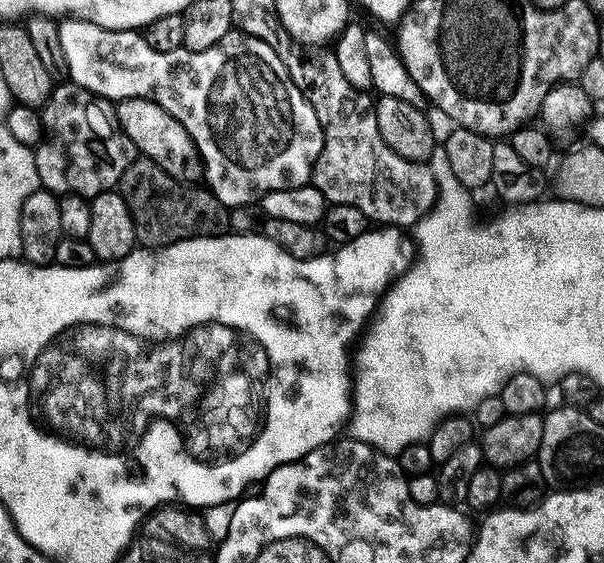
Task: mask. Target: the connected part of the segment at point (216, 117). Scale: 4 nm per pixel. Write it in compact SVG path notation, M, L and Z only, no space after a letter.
M78 18L62 19L57 29L68 79L110 102L147 98L163 106L191 134L201 155L204 183L226 208L243 208L271 190L291 190L312 181L313 167L325 141L321 123L299 86L291 82L287 66L267 42L234 30L223 34L207 50L193 52L184 47L164 52L147 46L144 35L137 30L111 30Z

